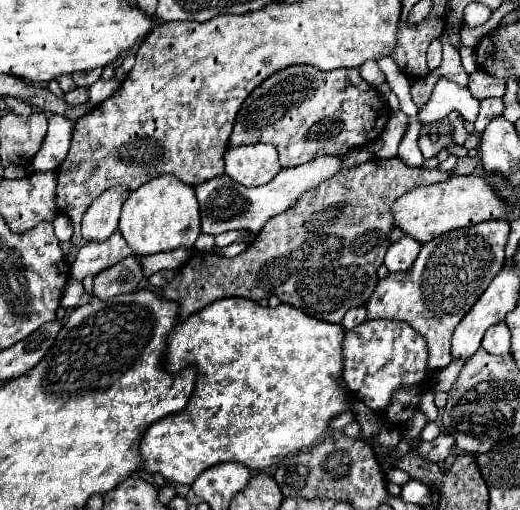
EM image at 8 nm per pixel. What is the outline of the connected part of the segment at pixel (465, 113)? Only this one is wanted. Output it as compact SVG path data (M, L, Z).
M438 79L430 101L426 103L426 107L420 109L418 117L420 117L420 123L428 127L448 117L450 111L460 111L464 121L474 123L478 117L478 109L480 109L478 99L466 93L464 87L450 83L448 79Z

